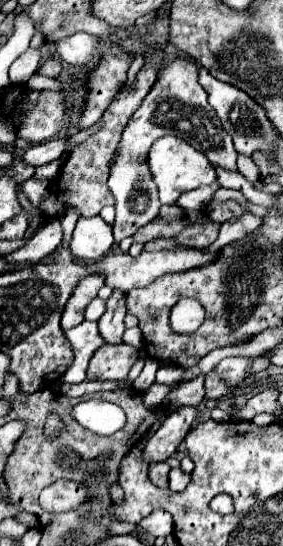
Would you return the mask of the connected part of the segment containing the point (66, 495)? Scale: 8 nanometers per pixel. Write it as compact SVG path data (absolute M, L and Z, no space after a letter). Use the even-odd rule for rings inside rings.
M54 482L40 494L40 506L48 512L76 510L86 502L88 490L78 482Z

